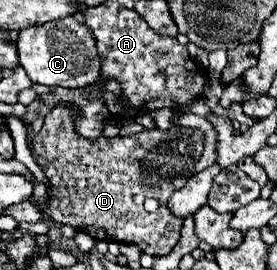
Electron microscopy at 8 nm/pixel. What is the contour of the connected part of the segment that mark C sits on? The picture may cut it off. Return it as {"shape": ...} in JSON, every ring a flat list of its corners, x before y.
{"shape":[[74,17,58,19,54,23,44,23,42,27,26,27,18,33,18,55,20,55,20,65,26,69,28,77,32,83,40,85,50,85,50,87,86,87,94,83,100,75,100,57,94,45,94,35,88,31,86,25,76,23]]}

